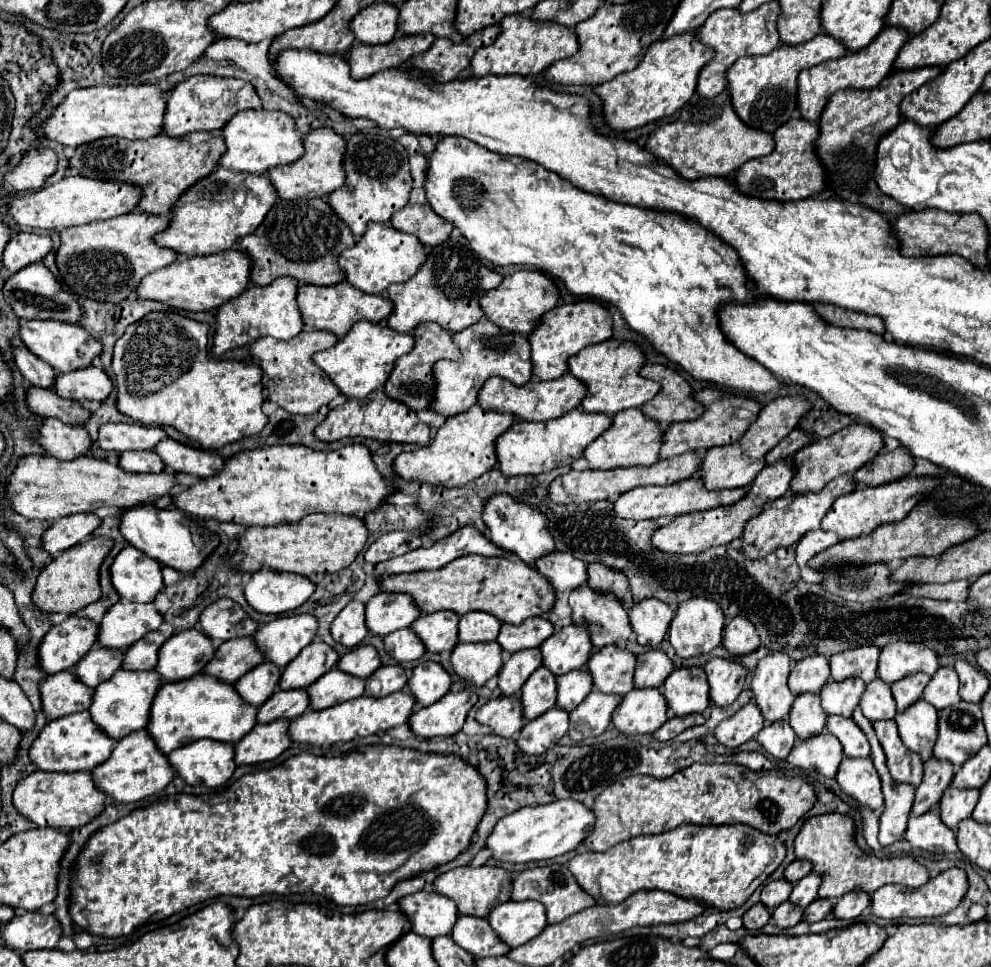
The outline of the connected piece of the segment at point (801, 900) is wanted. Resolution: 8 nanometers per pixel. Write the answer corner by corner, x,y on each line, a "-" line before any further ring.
818,873
806,875
804,879
800,879
794,885
794,891
790,895
790,901
794,901
794,905
802,905
802,909
806,909
818,897
820,883
822,883
822,877

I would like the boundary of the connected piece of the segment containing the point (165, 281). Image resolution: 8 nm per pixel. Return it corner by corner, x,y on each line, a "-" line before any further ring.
234,249
206,257
180,257
174,261
174,265
146,275
138,287
138,295
152,301
164,301
176,309
214,311
248,289
250,269
252,259
246,253

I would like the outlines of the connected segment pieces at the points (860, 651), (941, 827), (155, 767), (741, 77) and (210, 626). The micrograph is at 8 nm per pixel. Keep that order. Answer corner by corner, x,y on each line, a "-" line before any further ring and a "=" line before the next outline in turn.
872,645
848,649
832,655
830,657
832,679
842,681
848,677
860,677
866,683
870,683
878,675
878,655
880,655
880,649
=
936,805
924,815
910,817
908,829
906,829
906,841
912,847
930,851
930,853
954,853
956,847
956,835
950,827
946,827
940,819
940,807
=
142,729
120,739
116,749
112,751
112,757
106,763
98,765
92,771
92,777
96,787
102,789
106,795
112,795
116,803
134,803
166,789
176,777
176,773
174,767
168,763
168,757
158,749
154,739
150,737
148,729
=
820,33
808,43
780,45
766,55
750,55
738,59
728,73
728,91
732,95
736,113
746,125
766,133
774,133
780,125
790,121
794,111
798,109
798,73
828,59
840,59
846,53
848,49
842,45
842,41
=
232,599
216,601
214,605
206,607
200,617
200,629
216,643
254,635
258,623
246,615
246,611
234,603

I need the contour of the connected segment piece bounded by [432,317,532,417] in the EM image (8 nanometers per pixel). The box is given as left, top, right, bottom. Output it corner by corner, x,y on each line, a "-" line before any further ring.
486,317
478,321
476,325
460,331
454,335
456,345
460,345
462,357
458,361
442,359
438,365
434,365
436,375
436,395
432,411
442,413
446,417
458,415
462,411
468,411
476,401
478,393
486,379
498,375
514,385
524,385
532,377
532,361
530,361
530,341
520,333
506,333

